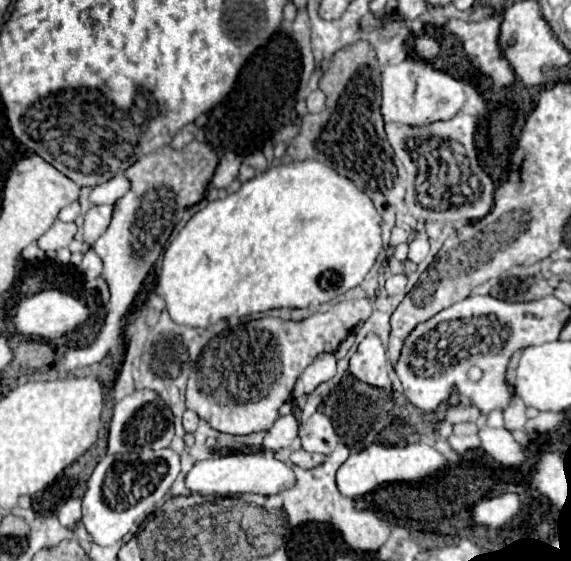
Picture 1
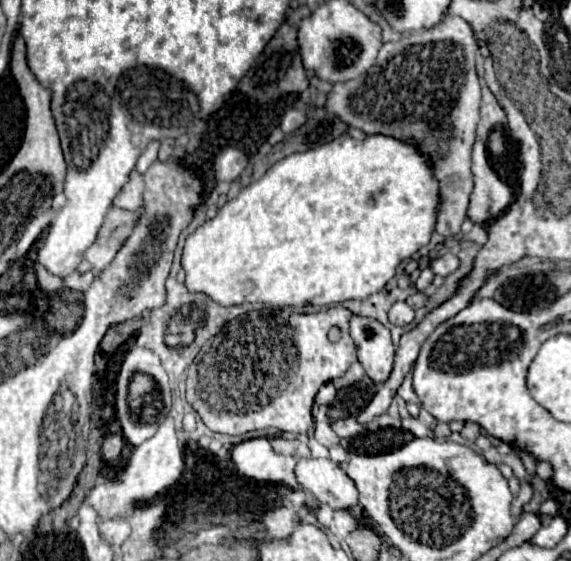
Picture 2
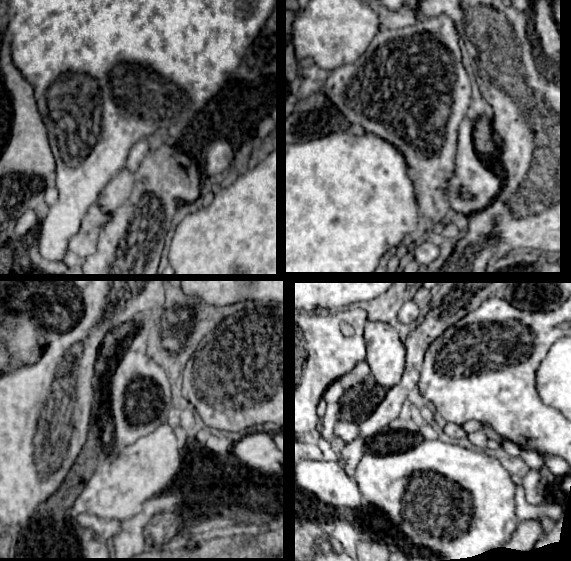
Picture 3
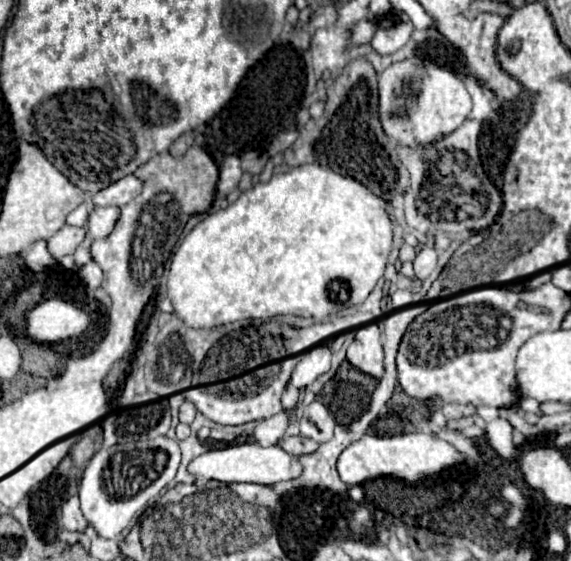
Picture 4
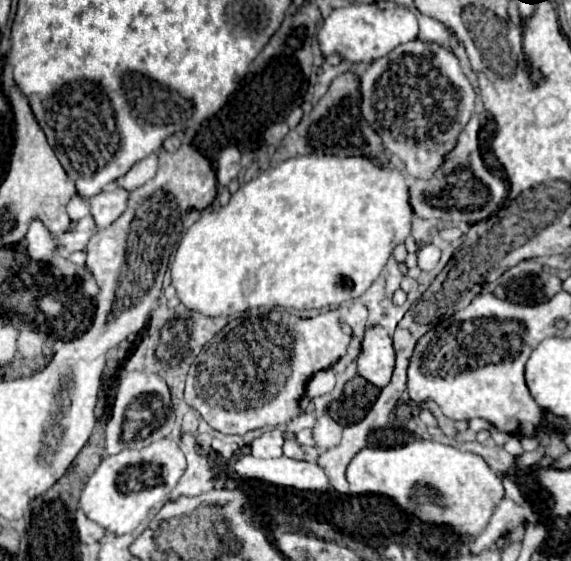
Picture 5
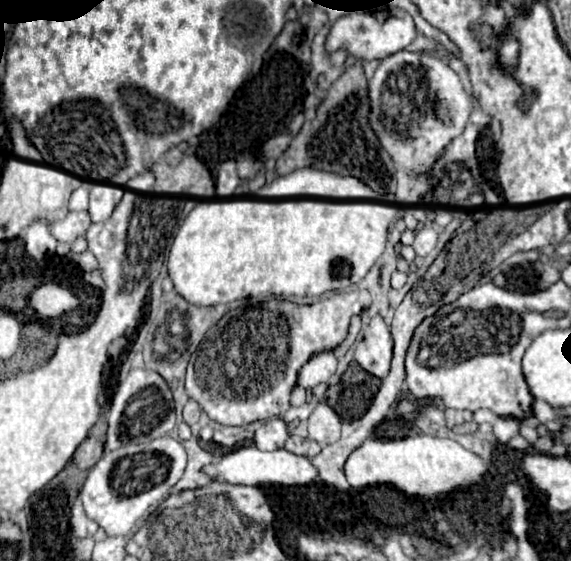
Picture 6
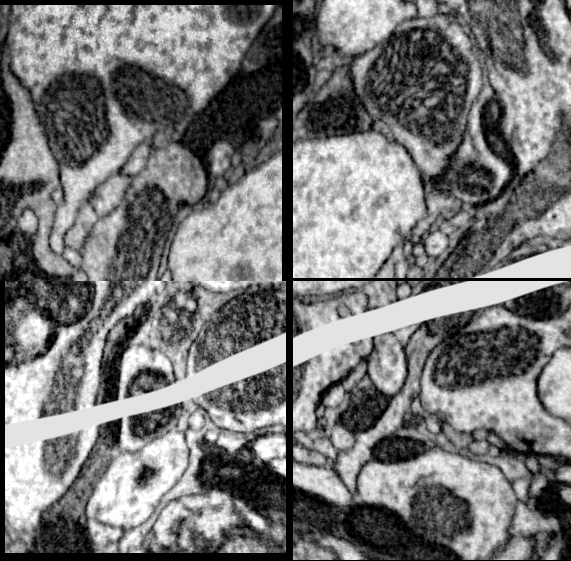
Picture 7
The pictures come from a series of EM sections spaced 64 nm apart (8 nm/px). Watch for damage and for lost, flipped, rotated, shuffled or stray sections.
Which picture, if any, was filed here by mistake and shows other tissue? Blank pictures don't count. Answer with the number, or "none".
none

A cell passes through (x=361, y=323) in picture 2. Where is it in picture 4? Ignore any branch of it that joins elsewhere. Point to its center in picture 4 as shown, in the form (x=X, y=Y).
(x=366, y=353)

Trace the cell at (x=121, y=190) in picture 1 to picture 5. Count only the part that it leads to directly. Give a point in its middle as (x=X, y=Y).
(x=142, y=172)

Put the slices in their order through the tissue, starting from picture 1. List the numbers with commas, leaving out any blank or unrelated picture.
1, 4, 6, 5, 7, 3, 2

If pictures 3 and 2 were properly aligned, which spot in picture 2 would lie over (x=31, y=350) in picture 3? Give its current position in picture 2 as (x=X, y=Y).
(x=34, y=354)

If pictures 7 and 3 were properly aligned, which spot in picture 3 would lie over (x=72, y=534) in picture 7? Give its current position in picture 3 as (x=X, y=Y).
(x=60, y=524)

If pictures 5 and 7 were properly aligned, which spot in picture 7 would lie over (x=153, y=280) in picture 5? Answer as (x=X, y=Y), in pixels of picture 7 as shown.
(x=145, y=274)

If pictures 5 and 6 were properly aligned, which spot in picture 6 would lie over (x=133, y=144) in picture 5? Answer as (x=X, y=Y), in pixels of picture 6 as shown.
(x=132, y=157)

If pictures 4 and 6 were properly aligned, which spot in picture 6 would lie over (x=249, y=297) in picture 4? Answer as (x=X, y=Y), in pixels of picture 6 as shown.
(x=247, y=277)

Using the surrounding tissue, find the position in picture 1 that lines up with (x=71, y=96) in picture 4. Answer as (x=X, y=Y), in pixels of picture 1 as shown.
(x=69, y=92)

